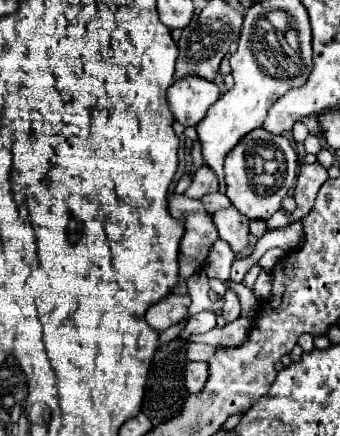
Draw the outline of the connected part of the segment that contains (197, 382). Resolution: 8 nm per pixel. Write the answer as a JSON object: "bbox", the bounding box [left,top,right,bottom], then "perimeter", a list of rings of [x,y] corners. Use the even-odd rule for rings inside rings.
{"bbox":[185,363,209,393],"perimeter":[[[187,363],[185,365],[185,381],[187,381],[185,387],[189,389],[189,393],[203,391],[207,383],[207,375],[209,375],[207,363]]]}

